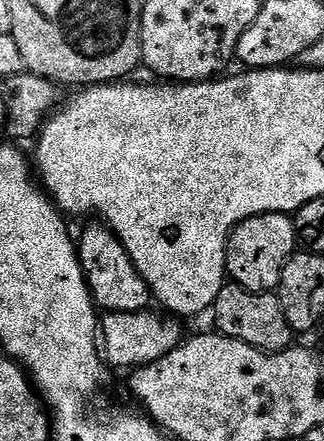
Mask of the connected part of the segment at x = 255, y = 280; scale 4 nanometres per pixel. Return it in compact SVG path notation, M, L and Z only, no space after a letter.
M284 212L259 214L236 224L225 247L225 270L228 279L248 292L272 293L279 286L283 266L298 251L299 245L292 215Z

